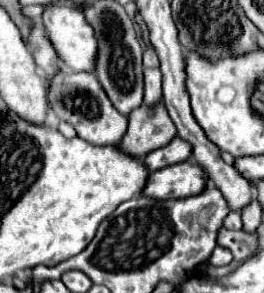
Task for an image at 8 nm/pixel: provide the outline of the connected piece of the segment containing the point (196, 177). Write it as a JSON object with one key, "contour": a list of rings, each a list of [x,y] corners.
{"contour":[[[179,162],[149,174],[141,194],[149,198],[157,198],[157,200],[195,196],[205,186],[203,176],[205,174],[197,164],[193,166],[189,162]]]}

